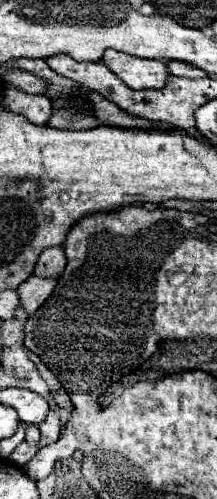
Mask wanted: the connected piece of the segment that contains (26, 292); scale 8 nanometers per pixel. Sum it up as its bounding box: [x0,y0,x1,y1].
[17,275,57,313]

